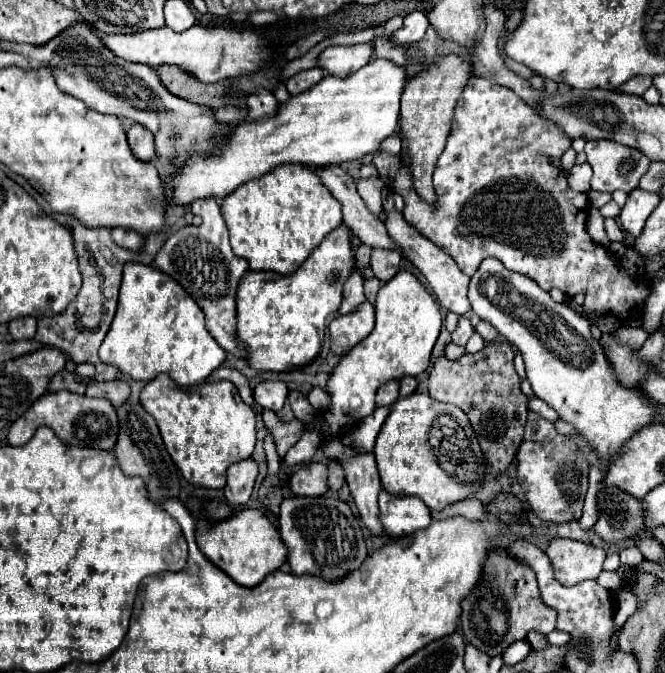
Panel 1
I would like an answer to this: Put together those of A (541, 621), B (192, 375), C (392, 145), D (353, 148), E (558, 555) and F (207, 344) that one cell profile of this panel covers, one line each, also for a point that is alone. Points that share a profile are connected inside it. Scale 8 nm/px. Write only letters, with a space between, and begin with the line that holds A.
A
B F
C
D
E

